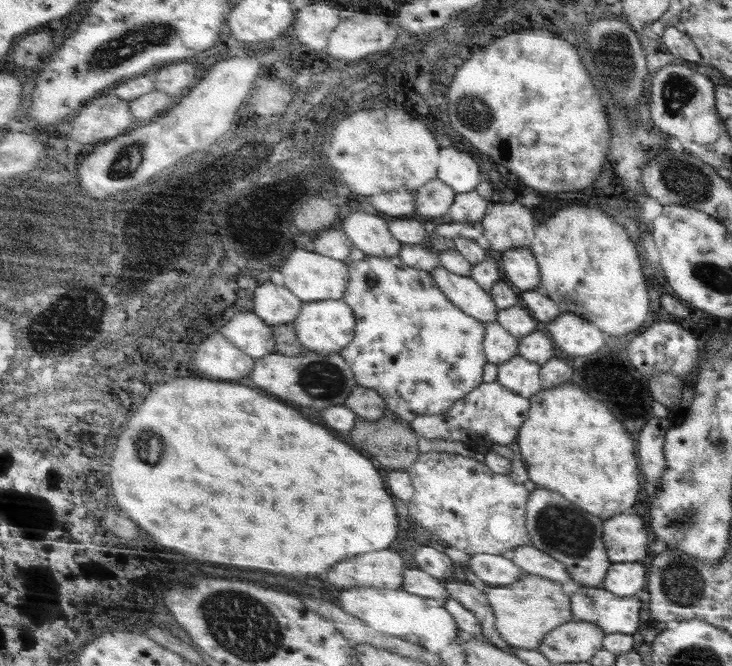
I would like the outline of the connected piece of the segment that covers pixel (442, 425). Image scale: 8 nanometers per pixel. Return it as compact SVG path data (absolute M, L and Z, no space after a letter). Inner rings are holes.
M489 382L489 384L481 384L477 386L475 390L471 390L467 396L463 396L459 402L455 402L451 406L451 410L447 410L445 414L437 416L437 414L431 414L431 416L423 416L423 418L415 418L411 422L413 430L419 434L423 434L427 440L433 440L433 438L465 438L471 446L511 446L511 442L517 440L519 436L519 430L521 428L521 422L527 418L527 412L529 412L529 400L519 396L519 394L513 394L511 390L505 390L505 386L499 386L497 382Z

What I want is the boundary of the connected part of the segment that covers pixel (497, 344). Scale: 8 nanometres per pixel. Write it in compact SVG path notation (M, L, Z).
M485 322L483 352L487 364L499 366L517 354L517 340L513 340L497 322Z

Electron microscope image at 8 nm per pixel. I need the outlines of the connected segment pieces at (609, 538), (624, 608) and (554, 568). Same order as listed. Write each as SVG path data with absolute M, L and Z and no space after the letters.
M615 514L603 522L601 542L611 564L639 564L647 554L647 524L633 514Z
M575 590L569 598L573 620L591 622L605 634L633 636L639 626L639 600L613 596L607 590Z
M531 544L515 546L509 554L509 560L513 562L513 566L523 570L523 574L535 574L557 584L565 584L571 580L565 568L557 560L553 560L549 554L537 550Z

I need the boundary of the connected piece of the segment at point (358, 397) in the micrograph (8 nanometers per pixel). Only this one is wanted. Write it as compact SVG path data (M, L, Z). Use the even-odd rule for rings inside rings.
M357 386L353 390L353 394L345 402L345 406L351 408L351 410L355 410L357 416L363 418L363 420L367 420L367 422L375 422L375 420L385 418L383 414L385 414L385 410L389 410L387 400L377 390L363 388L363 386Z

